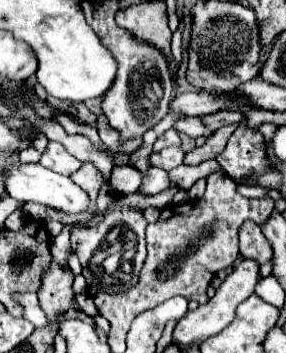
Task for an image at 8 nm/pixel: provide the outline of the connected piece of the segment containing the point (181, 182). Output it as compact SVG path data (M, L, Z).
M206 160L206 162L196 164L196 166L182 164L182 166L178 166L178 168L174 168L174 170L170 172L170 178L172 178L172 182L174 182L176 186L188 190L188 188L192 188L192 184L194 184L196 180L206 178L208 174L218 172L218 170L220 170L220 164L218 164L216 160Z

